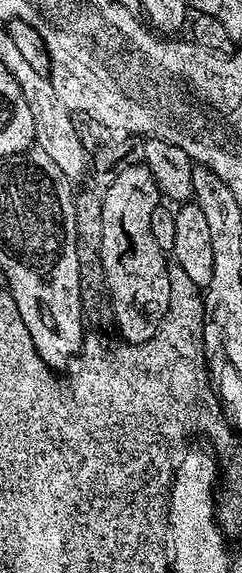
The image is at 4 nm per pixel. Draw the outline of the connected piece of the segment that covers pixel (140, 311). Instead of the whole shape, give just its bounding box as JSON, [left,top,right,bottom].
[100,163,170,345]

